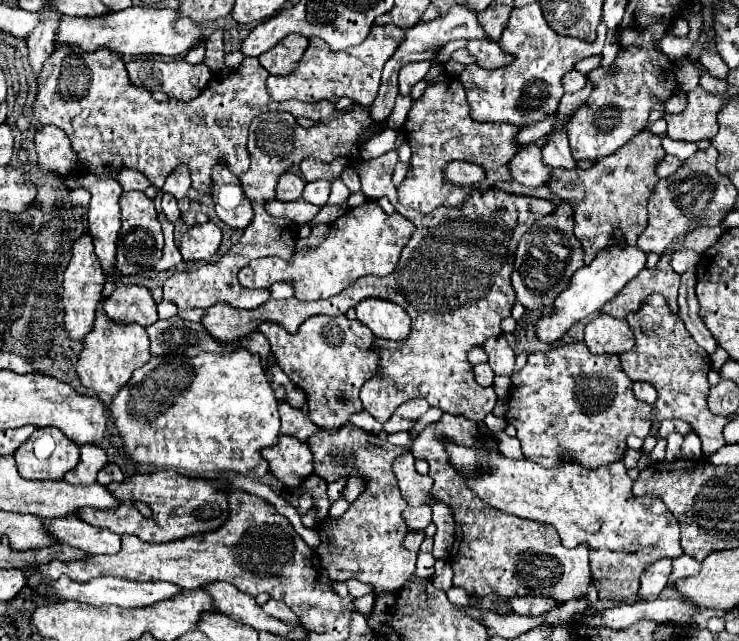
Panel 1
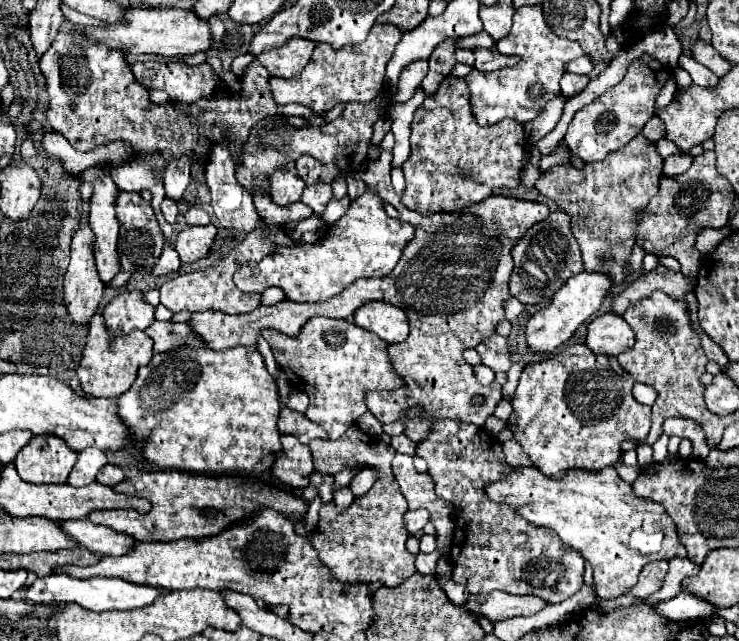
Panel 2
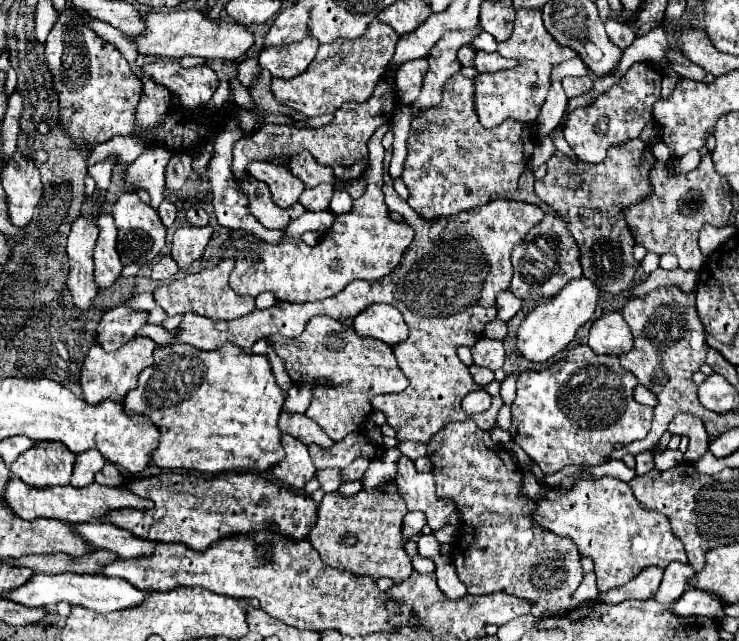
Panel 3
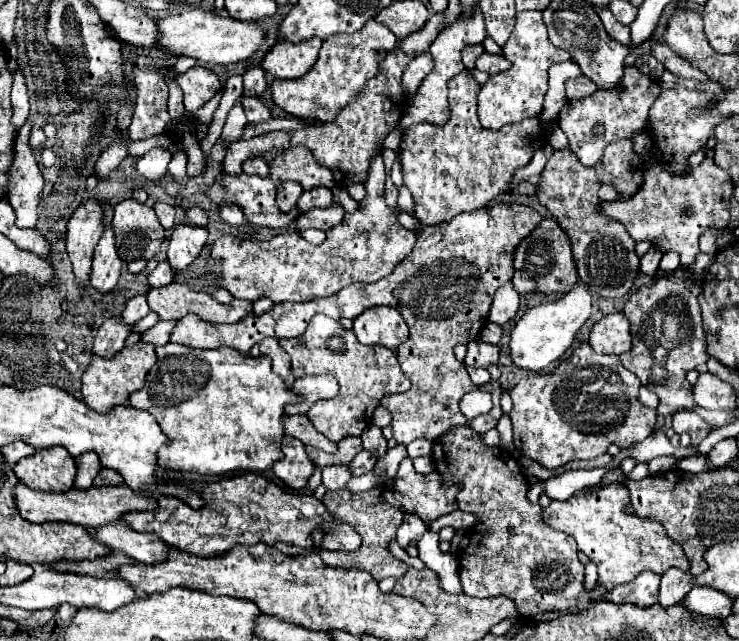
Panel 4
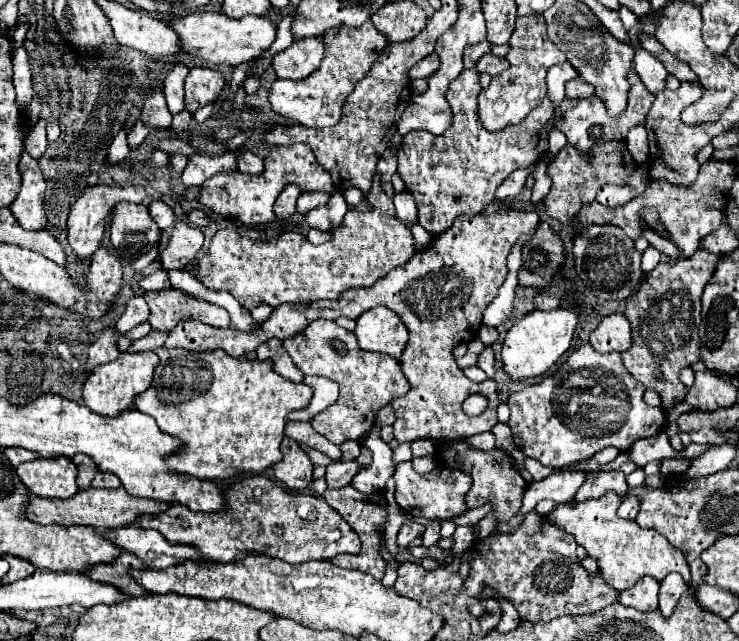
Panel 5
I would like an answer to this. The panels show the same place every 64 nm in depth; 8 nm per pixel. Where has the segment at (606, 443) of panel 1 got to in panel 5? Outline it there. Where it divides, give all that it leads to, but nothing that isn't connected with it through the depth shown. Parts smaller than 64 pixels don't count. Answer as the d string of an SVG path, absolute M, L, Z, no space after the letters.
M584 344L572 352L572 370L560 368L556 374L524 386L508 398L511 411L508 424L524 456L550 468L562 468L588 460L606 446L628 450L634 440L662 432L662 410L644 404L644 390L624 368L620 354L598 354L590 344Z

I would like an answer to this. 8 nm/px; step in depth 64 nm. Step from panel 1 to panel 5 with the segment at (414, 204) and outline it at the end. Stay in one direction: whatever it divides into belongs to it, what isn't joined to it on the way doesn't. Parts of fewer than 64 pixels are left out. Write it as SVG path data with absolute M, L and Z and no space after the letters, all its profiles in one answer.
M462 70L448 90L448 102L454 114L450 128L440 136L408 132L398 148L398 174L416 200L418 224L428 232L444 232L456 216L482 212L494 200L498 186L510 172L528 168L548 150L548 132L554 128L554 108L547 97L520 124L508 125L502 132L488 132L478 120L476 98L480 90L478 72Z

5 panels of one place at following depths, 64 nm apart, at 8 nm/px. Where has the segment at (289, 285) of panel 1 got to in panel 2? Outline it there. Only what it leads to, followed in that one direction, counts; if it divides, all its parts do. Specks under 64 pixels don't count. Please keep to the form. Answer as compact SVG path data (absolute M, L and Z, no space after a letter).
M278 286L266 288L266 290L262 292L262 304L266 304L266 306L276 304L278 300L284 300L284 298L286 298L286 294L284 294L284 292L282 292L282 288L278 288Z

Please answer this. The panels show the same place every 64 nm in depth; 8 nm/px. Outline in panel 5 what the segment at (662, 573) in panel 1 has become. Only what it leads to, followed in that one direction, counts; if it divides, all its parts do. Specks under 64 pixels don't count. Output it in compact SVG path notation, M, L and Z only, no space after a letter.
M644 576L632 588L622 590L618 594L618 602L624 606L632 606L636 610L642 610L642 612L656 610L658 608L658 586L660 586L660 582L656 578Z

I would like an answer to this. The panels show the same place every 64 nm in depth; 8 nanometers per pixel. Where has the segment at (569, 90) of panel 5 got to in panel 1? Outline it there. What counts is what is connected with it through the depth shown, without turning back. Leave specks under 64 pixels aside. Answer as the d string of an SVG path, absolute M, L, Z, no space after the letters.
M572 70L572 72L568 72L566 76L564 76L564 80L562 80L562 86L564 86L564 92L568 92L568 94L572 94L572 92L578 92L578 90L582 90L584 86L586 86L586 74L582 74L582 72L578 72L578 70Z

